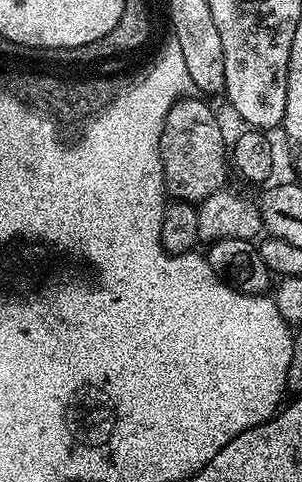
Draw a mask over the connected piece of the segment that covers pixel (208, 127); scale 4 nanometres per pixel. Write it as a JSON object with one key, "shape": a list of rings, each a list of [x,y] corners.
{"shape":[[[203,97],[191,98],[181,98],[169,109],[159,142],[159,156],[163,162],[163,182],[166,194],[172,200],[198,205],[213,193],[224,190],[226,183],[223,182],[227,179],[227,171],[229,175],[229,143],[228,140],[223,140],[219,119],[211,112],[211,107],[207,104],[210,102]]]}

